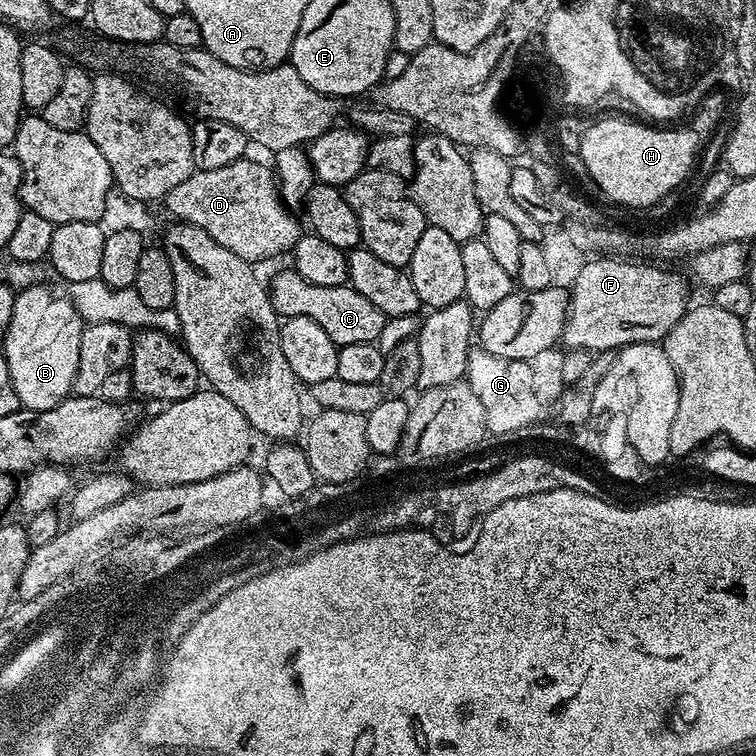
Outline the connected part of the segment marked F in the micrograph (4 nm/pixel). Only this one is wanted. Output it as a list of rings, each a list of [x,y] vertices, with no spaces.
[[[592,258],[579,271],[576,281],[570,287],[568,317],[564,323],[562,344],[568,350],[583,350],[600,353],[619,350],[628,344],[655,344],[663,341],[670,330],[683,318],[690,307],[688,301],[689,281],[655,268],[655,263],[631,264],[628,258]]]

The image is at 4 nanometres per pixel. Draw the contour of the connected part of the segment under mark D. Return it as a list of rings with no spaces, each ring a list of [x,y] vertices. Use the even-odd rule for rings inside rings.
[[[251,158],[235,160],[230,166],[222,166],[218,170],[193,172],[190,178],[186,178],[186,182],[170,190],[170,194],[164,197],[162,204],[163,207],[168,207],[170,215],[176,216],[172,218],[185,224],[201,227],[214,238],[214,241],[218,242],[219,246],[224,246],[231,253],[249,262],[268,260],[271,256],[282,255],[283,252],[284,255],[291,253],[302,235],[299,222],[292,217],[295,215],[280,199],[280,189],[273,169]]]

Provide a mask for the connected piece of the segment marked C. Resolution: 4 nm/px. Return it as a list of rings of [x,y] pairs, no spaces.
[[[291,270],[280,272],[270,281],[268,288],[269,298],[272,300],[273,310],[280,318],[289,316],[301,316],[310,318],[326,330],[328,337],[337,346],[353,344],[354,342],[366,342],[374,344],[378,334],[382,334],[382,326],[386,317],[374,302],[369,302],[358,294],[348,284],[342,286],[314,286],[314,282],[306,282],[302,274]]]

